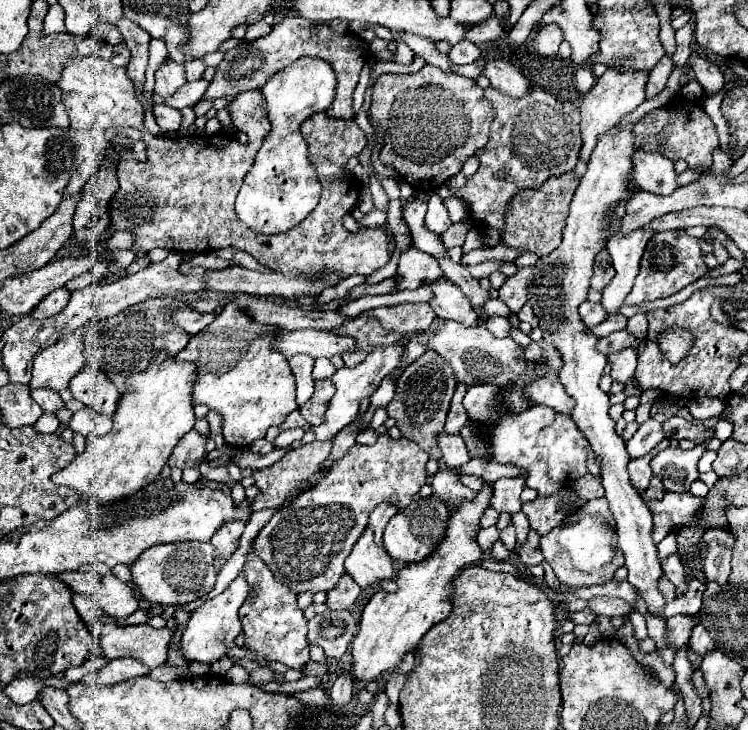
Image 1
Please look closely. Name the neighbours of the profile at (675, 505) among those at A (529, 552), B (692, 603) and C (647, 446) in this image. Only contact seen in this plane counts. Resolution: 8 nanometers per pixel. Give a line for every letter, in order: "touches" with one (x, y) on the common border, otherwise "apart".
A: apart
B: apart
C: apart

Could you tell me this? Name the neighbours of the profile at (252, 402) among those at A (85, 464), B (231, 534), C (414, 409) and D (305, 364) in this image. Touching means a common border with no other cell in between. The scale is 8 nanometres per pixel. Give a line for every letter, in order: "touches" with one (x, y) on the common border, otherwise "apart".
A: touches (195, 376)
B: apart
C: apart
D: touches (294, 381)

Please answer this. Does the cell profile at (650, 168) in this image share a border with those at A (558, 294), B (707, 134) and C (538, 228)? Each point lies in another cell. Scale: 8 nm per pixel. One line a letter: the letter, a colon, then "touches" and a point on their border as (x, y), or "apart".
A: touches (631, 161)
B: touches (656, 152)
C: apart

